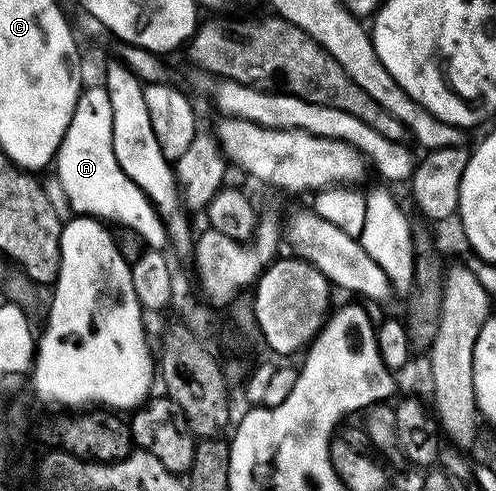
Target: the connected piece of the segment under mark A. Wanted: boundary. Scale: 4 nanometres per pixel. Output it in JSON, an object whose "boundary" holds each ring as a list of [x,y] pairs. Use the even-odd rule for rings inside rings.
{"boundary":[[[98,87],[98,89],[85,88],[83,92],[81,92],[78,103],[76,104],[76,110],[74,111],[72,118],[68,120],[68,129],[64,133],[64,138],[62,139],[62,143],[60,144],[60,151],[54,158],[54,170],[55,169],[57,175],[60,176],[60,185],[62,188],[64,188],[64,193],[66,196],[68,196],[69,203],[72,204],[74,208],[76,208],[75,212],[77,214],[87,215],[90,217],[95,217],[97,219],[103,219],[105,222],[108,223],[113,223],[112,221],[116,221],[115,224],[117,226],[125,225],[126,227],[130,227],[134,231],[138,231],[138,235],[142,235],[145,246],[151,247],[153,249],[163,250],[165,246],[169,244],[164,222],[161,216],[156,212],[155,205],[150,202],[147,194],[145,194],[143,190],[136,186],[131,181],[131,179],[129,179],[123,173],[122,168],[115,161],[114,147],[112,146],[112,111],[110,99],[108,98],[108,92],[104,87]]]}

